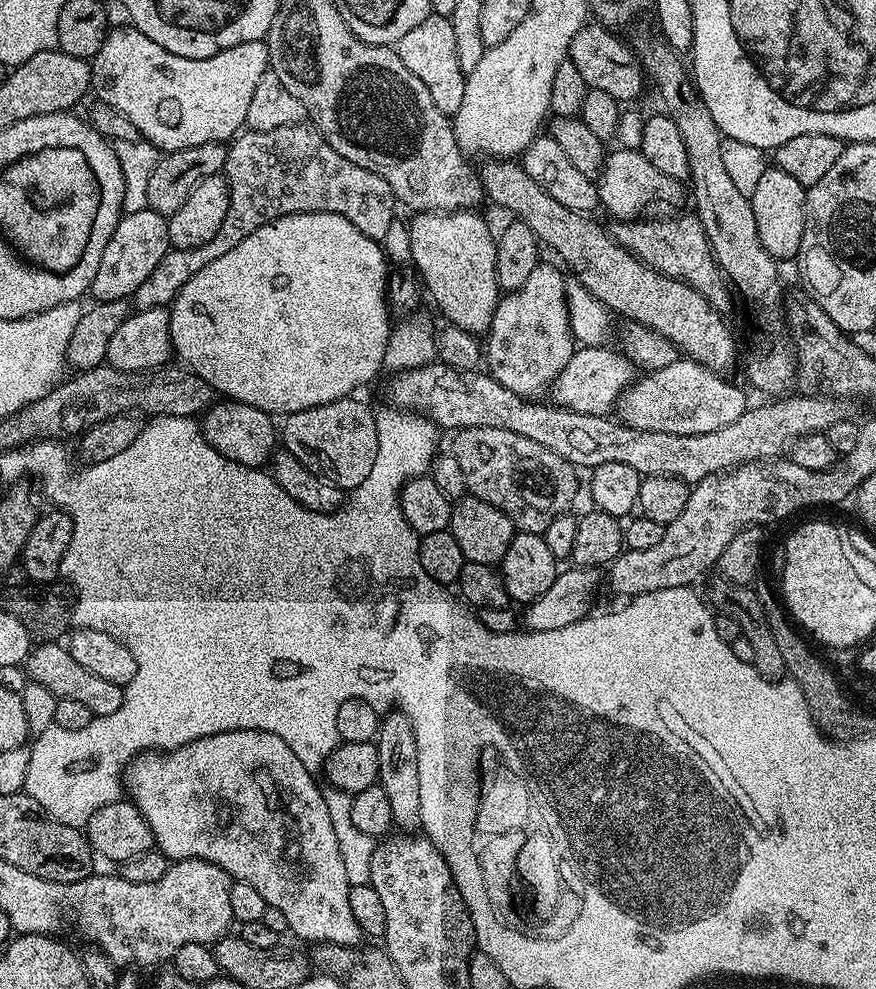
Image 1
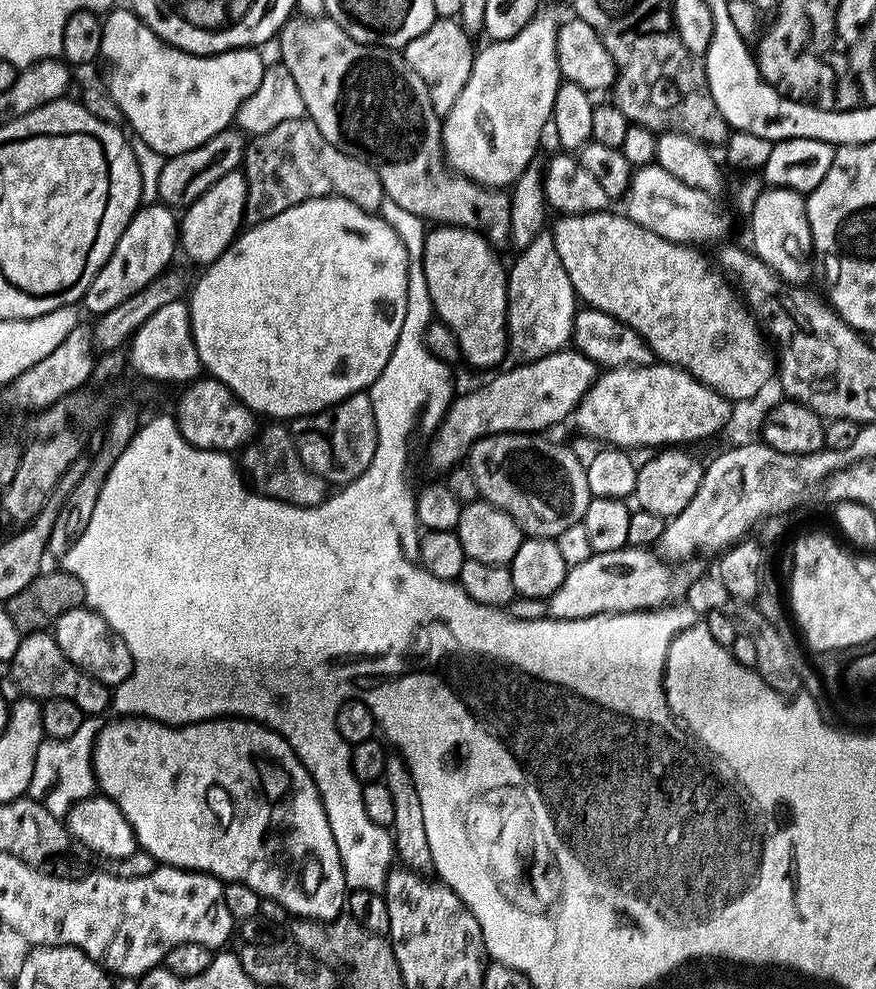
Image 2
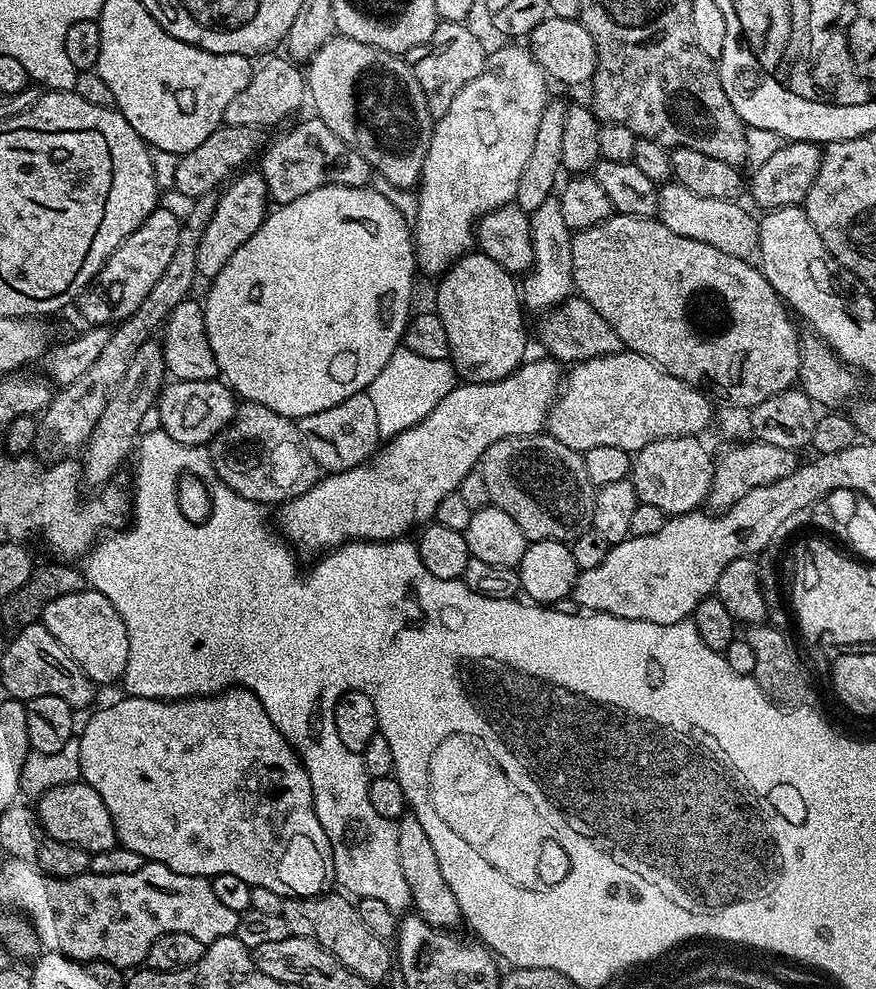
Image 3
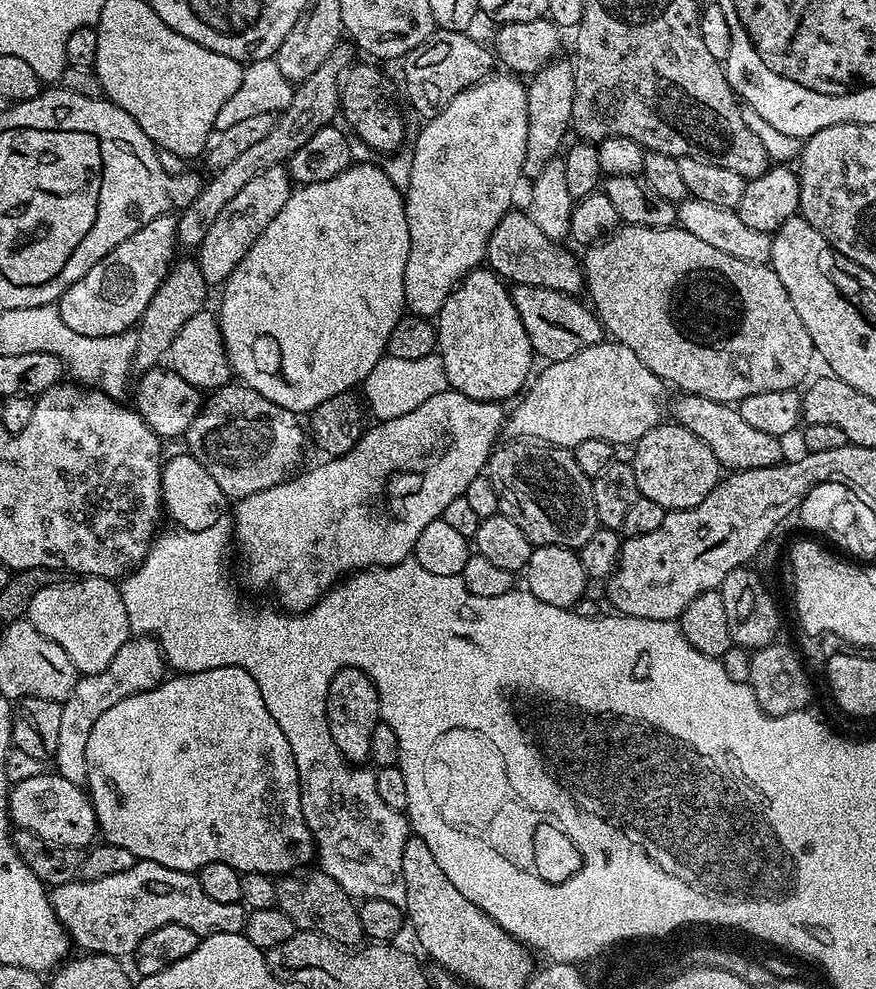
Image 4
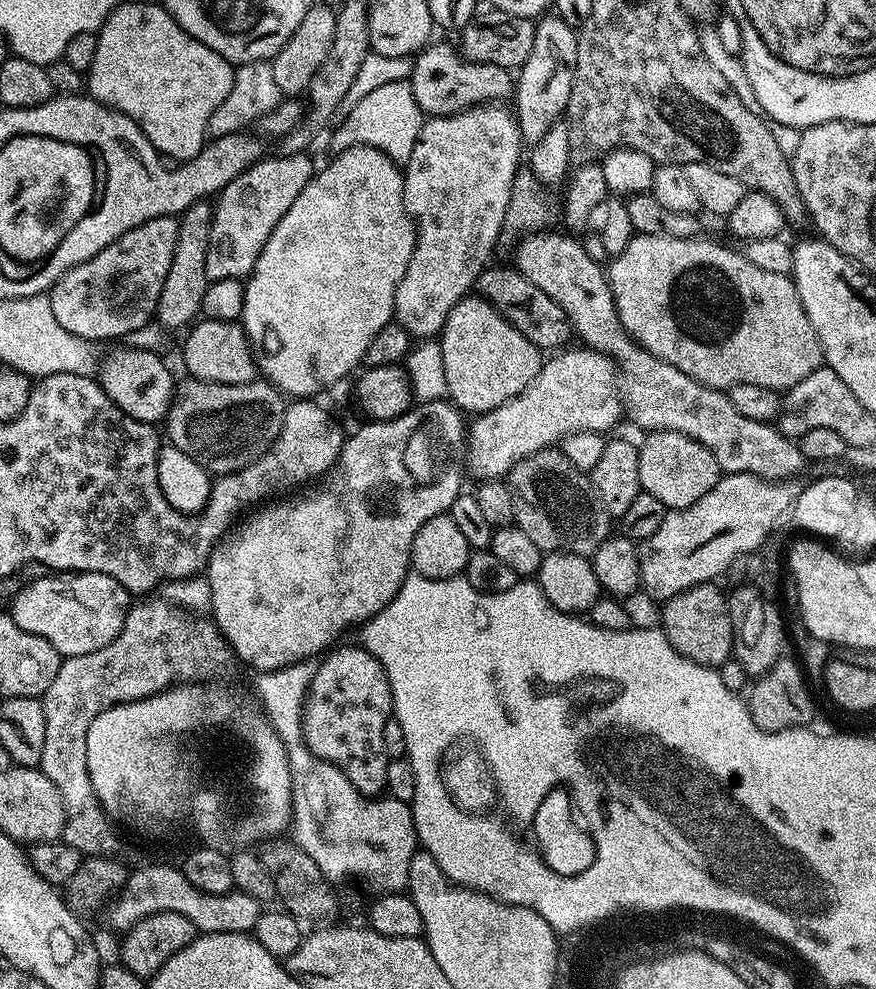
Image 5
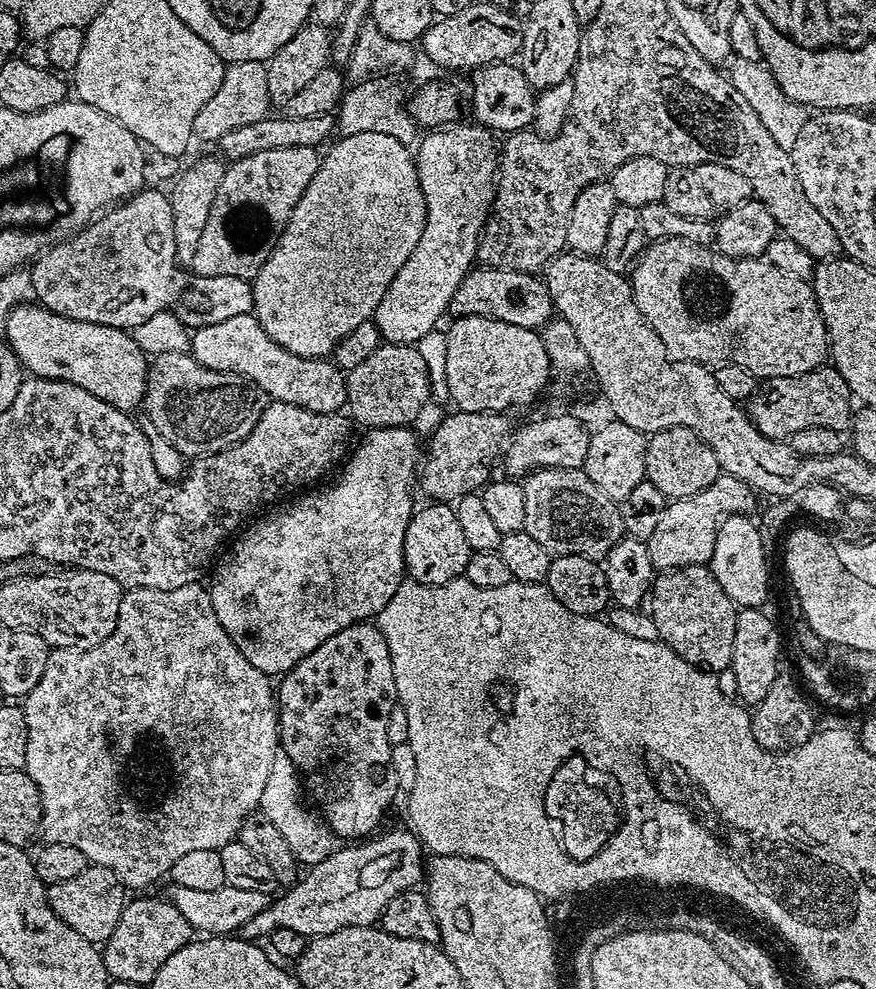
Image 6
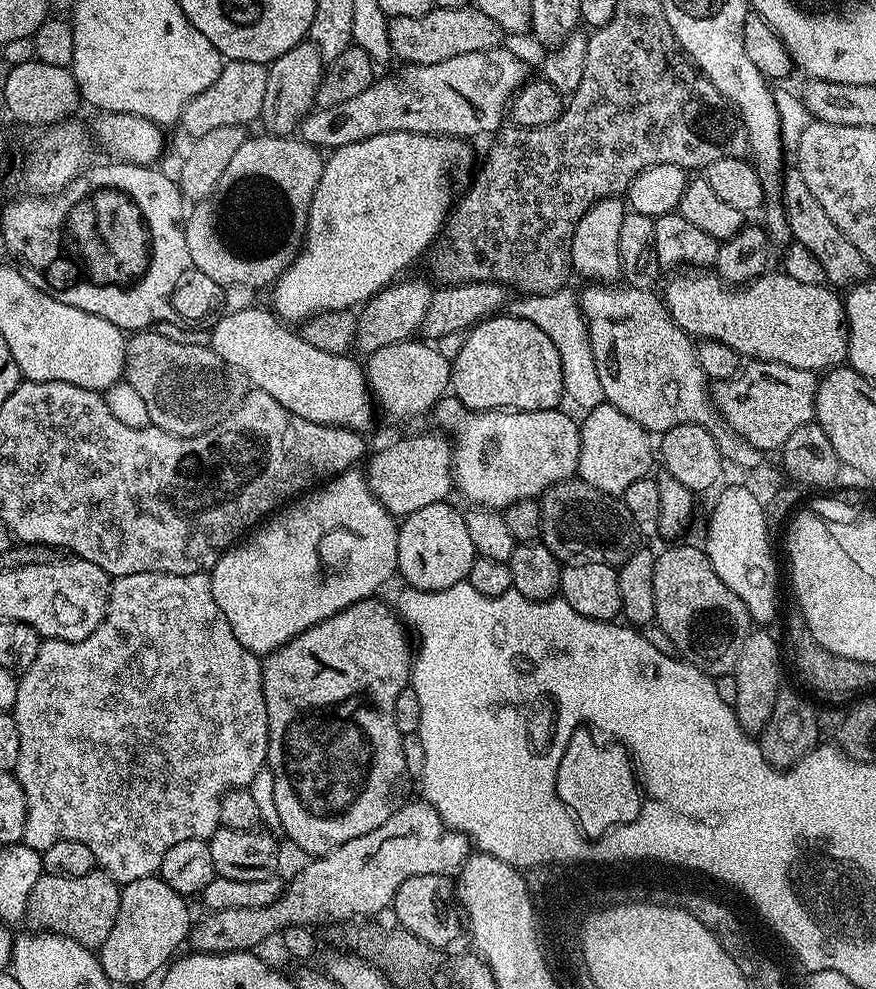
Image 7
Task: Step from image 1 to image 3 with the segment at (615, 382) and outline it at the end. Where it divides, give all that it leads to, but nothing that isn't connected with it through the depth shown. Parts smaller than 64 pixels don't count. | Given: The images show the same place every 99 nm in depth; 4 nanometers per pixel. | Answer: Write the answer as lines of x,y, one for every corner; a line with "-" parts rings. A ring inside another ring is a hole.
551,358
532,360
520,365
506,378
489,384
461,383
452,389
446,398
434,406
434,410
420,424
395,433
388,448
381,447
364,463
345,472
330,472
321,475
316,485
306,494
286,500
279,505
279,531
283,539
297,553
316,552
327,554
333,548
357,540
395,540
409,535
411,528
419,529
433,519
438,502
459,489
462,478
479,465
480,456
491,444
511,436
534,436
545,431
548,414
552,411
561,391
561,365

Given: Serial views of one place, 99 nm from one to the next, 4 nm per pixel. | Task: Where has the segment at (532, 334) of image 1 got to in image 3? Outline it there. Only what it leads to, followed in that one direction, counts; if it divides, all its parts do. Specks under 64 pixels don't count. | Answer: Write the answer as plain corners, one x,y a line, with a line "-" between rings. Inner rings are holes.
550,198
530,213
532,231
532,267
522,280
522,300
532,308
551,310
573,295
572,283
572,238
573,231
562,218
560,201

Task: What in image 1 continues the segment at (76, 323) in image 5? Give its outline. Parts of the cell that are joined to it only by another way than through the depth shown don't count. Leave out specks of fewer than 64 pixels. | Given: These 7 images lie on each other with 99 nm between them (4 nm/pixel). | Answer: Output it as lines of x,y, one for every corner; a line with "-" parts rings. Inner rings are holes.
144,208
136,213
124,212
118,226
102,250
102,262
98,262
98,274
94,274
91,295
101,300
128,300
135,297
138,286
146,282
147,276
162,262
169,250
168,222
153,208

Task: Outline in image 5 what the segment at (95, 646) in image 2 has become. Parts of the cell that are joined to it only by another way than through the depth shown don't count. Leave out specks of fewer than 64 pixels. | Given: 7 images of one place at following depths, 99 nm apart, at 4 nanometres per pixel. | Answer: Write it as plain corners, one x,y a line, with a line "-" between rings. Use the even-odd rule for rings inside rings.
97,572
44,575
12,599
10,615
22,630
46,638
64,658
94,654
118,638
128,617
130,593
114,578

